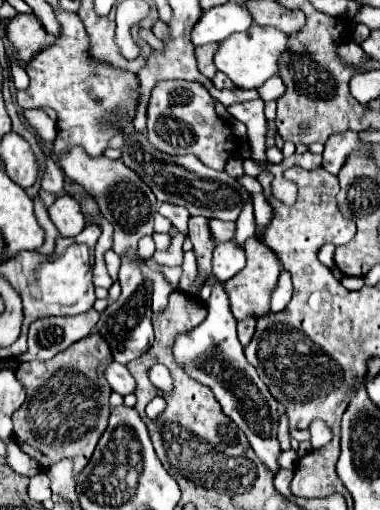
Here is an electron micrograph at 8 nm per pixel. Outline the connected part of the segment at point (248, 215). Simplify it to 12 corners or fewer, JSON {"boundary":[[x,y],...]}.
{"boundary":[[252,203],[244,207],[236,221],[232,241],[244,247],[244,241],[256,231]]}

